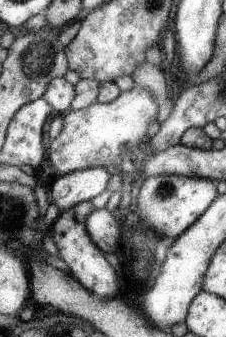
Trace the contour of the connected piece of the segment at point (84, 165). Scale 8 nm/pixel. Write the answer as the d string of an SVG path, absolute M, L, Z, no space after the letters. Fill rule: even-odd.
M134 85L121 92L110 103L98 101L79 110L69 110L63 115L62 131L50 143L47 155L56 169L56 176L93 167L118 165L126 151L138 157L138 147L145 141L150 123L158 117L157 99L148 89Z

